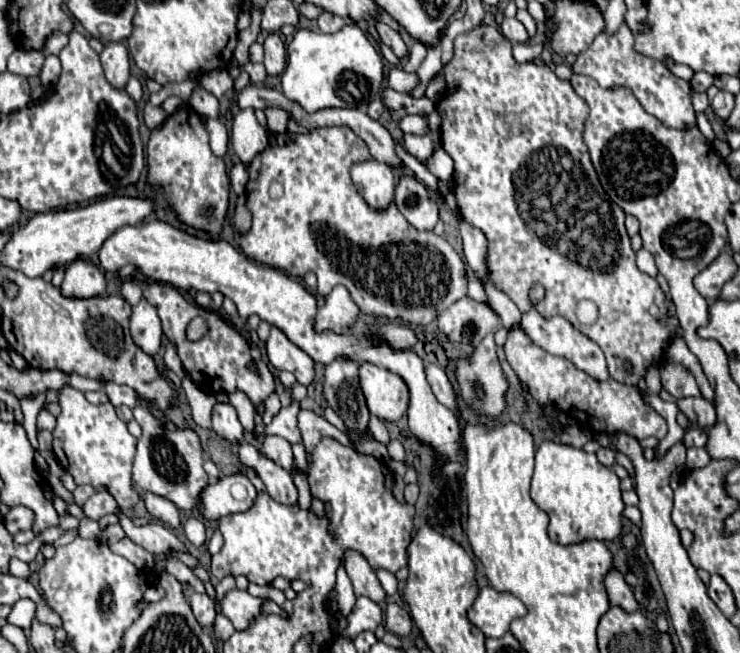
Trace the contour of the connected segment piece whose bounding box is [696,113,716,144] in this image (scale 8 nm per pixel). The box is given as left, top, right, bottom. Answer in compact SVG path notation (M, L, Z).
M696 113L696 119L697 119L697 127L699 127L699 130L703 133L707 141L709 141L709 144L713 144L716 135L711 127L711 124L709 123L708 119L706 118L704 113Z

